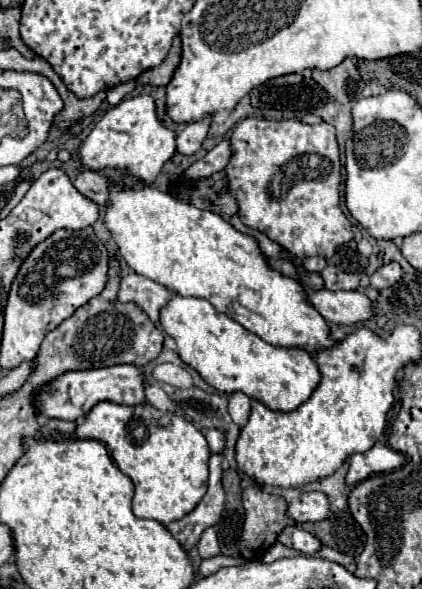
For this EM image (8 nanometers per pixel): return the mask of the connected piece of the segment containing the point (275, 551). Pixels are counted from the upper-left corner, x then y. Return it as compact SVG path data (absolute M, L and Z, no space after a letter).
M275 542L275 544L269 548L269 552L263 556L263 560L265 560L265 562L275 562L275 560L279 560L279 558L291 558L291 556L297 556L297 554L299 554L297 550L291 550L291 548L283 546L281 542Z

